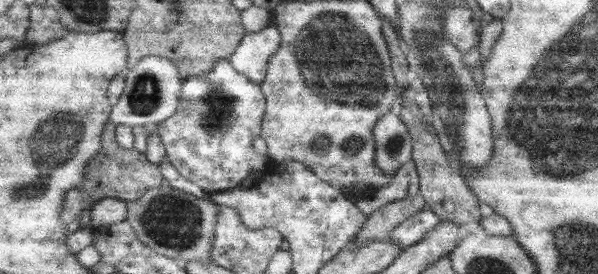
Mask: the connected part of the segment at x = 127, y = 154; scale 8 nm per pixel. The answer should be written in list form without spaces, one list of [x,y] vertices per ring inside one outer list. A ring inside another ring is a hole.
[[[109,121],[101,134],[101,149],[96,156],[88,161],[85,181],[79,187],[69,189],[65,193],[60,220],[66,223],[69,231],[82,229],[77,225],[79,216],[83,209],[91,209],[99,200],[107,197],[115,197],[125,201],[140,199],[149,189],[159,188],[164,185],[164,177],[157,164],[147,160],[145,152],[141,152],[134,147],[127,149],[117,143],[115,137],[115,125]]]

